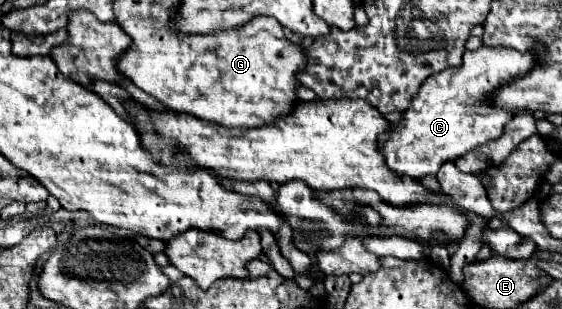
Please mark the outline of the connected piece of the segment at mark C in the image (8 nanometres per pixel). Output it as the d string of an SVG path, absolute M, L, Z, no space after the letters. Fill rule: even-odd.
M483 45L477 51L465 51L459 67L429 75L405 111L403 121L393 125L389 135L381 135L381 151L389 169L413 179L437 175L445 161L455 161L467 151L499 139L513 113L495 107L491 95L503 85L527 75L535 63L533 51L521 53L511 47Z

